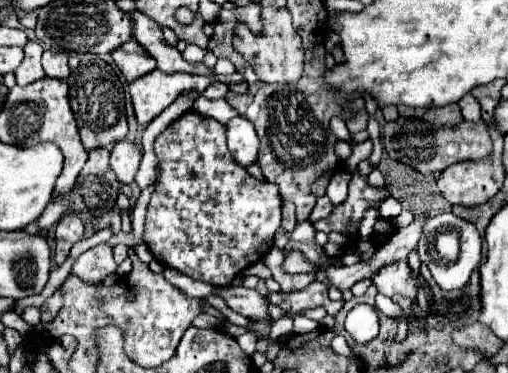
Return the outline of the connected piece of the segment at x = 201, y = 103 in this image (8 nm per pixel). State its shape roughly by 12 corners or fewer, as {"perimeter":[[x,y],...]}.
{"perimeter":[[202,97],[194,101],[194,111],[228,123],[238,117],[224,99],[210,101]]}

